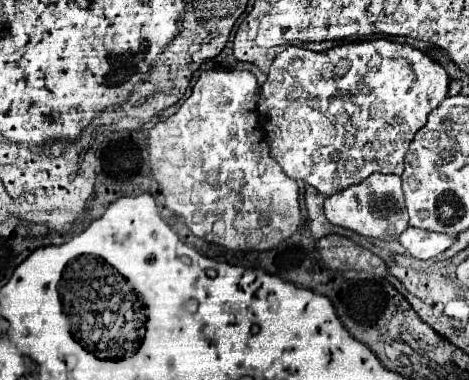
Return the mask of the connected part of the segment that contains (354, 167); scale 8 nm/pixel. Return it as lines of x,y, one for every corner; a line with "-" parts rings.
378,38
378,40
362,40
362,42
350,42
350,44
342,44
342,46
334,46
326,52
312,52
300,46
286,46
284,52
280,52
268,72
266,82
260,88
260,100
258,100
258,122
260,128
266,134
268,146
270,146
270,154
276,162
280,162
280,168
286,172
286,176
294,178
294,180
304,180
306,184
314,186
320,194
332,196
340,190
346,190
352,184
362,182
364,178
368,178
374,172
382,172
382,174
396,174
400,176
404,172
404,154
414,138
414,134
426,124
428,114
448,96
448,74
446,70
434,62
432,58
428,58
426,54
422,54
420,50
408,46
408,44
398,44
398,42
390,42
386,38

